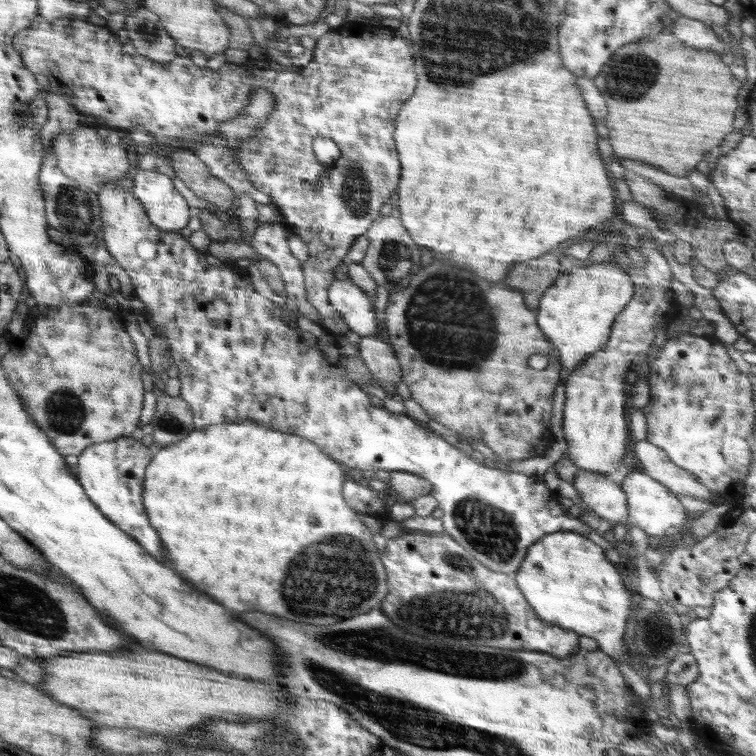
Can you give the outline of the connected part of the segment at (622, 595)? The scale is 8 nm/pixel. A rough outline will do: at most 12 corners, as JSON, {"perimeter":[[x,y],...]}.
{"perimeter":[[574,531],[540,538],[514,573],[540,619],[614,662],[630,592]]}

